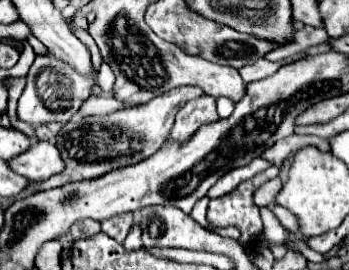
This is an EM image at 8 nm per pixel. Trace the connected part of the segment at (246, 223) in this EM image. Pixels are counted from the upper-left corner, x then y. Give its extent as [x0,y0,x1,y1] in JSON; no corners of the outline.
[207,167,279,245]

